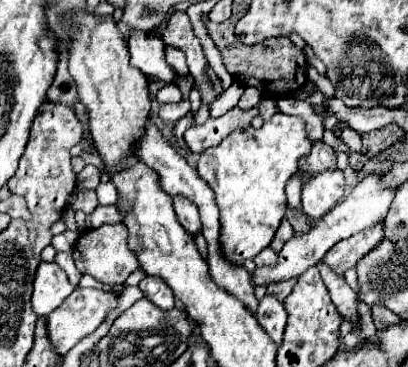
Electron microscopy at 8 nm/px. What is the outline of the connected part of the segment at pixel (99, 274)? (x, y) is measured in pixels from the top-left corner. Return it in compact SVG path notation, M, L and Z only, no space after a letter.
M124 223L102 225L98 229L84 231L74 247L74 263L76 263L78 271L88 273L102 283L116 283L116 285L124 283L126 277L140 267L136 255L126 245L126 239L128 239L128 233L126 233Z

